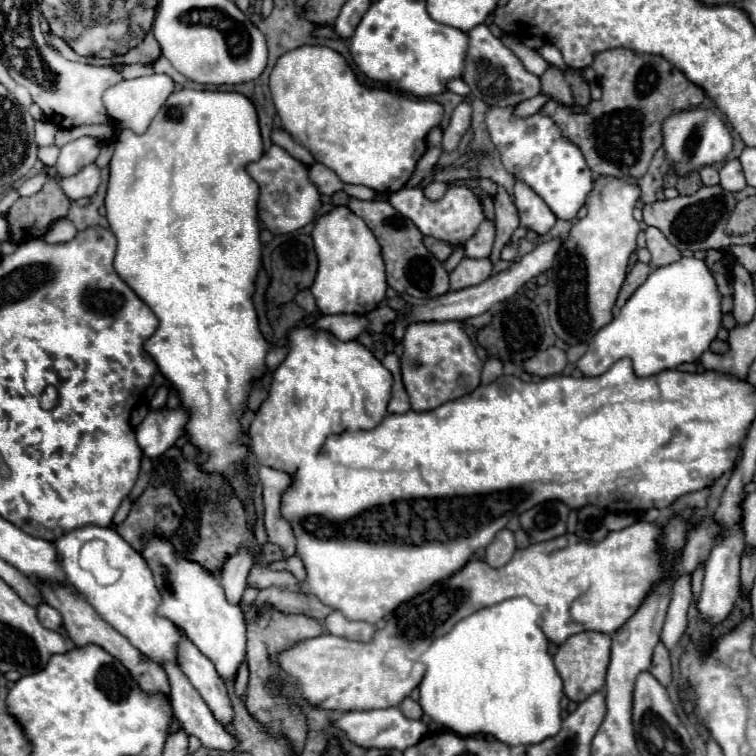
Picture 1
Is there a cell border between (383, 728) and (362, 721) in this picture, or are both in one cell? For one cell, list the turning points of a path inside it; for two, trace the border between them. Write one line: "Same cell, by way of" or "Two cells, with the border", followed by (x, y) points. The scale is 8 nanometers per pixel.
Same cell, by way of (374, 720)

